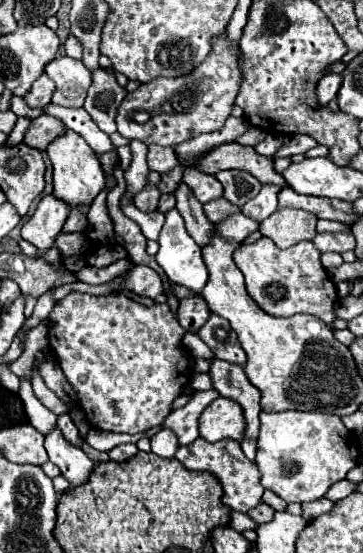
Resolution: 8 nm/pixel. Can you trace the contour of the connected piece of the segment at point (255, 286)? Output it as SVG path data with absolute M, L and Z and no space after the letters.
M262 237L252 245L242 243L234 251L234 263L246 279L248 295L268 315L292 317L298 313L310 313L320 317L326 325L332 325L336 319L332 307L338 299L338 293L330 275L320 265L320 251L312 241L302 241L288 249L278 249L272 239Z

